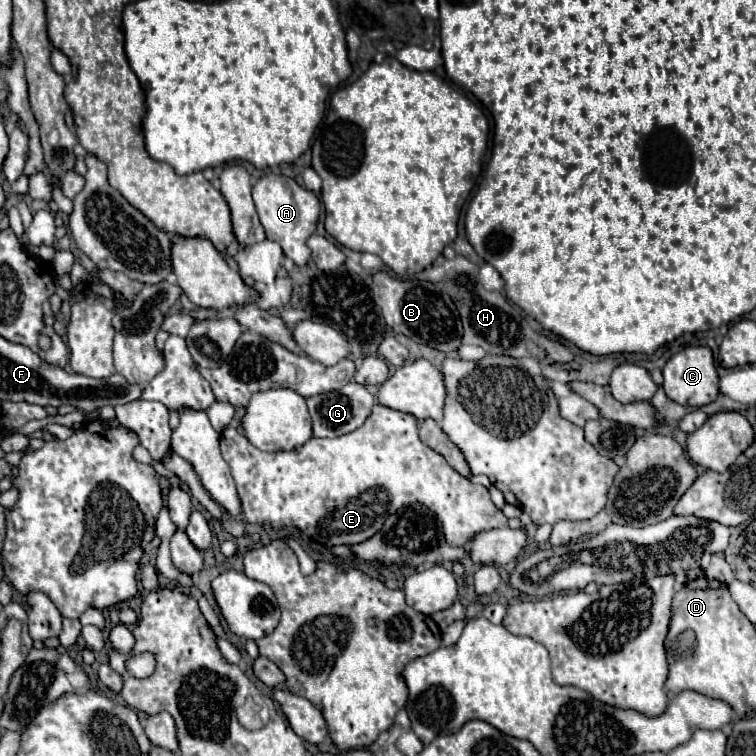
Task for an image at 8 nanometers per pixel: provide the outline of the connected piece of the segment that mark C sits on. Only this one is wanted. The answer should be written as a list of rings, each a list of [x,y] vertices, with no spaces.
[[[687,346],[673,354],[663,368],[663,390],[681,406],[703,406],[713,402],[719,394],[719,376],[715,370],[713,352],[703,346]]]

